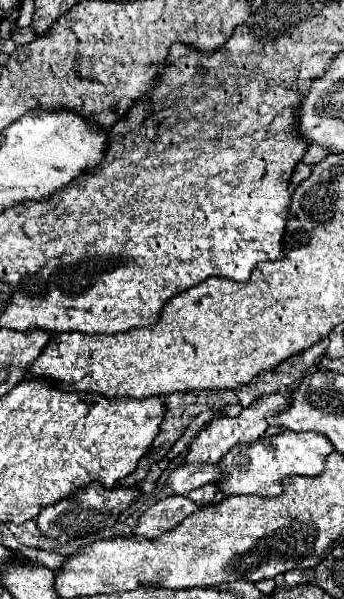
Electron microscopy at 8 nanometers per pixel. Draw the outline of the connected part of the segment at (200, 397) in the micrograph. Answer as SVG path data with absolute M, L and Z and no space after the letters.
M193 390L193 392L185 392L185 394L179 394L179 392L169 394L169 396L165 398L167 410L165 410L165 418L163 418L163 422L161 422L161 432L159 432L157 438L153 440L153 444L151 444L151 448L147 450L147 454L139 460L135 472L131 472L131 474L129 474L127 478L123 478L119 484L121 484L121 486L133 486L135 482L141 482L141 480L147 476L151 464L155 464L157 460L161 460L161 458L171 450L171 446L173 446L173 444L177 442L177 438L180 438L181 434L189 428L189 424L199 415L199 412L205 412L205 410L213 410L213 408L215 408L213 402L215 402L217 406L225 406L225 404L238 403L238 398L235 390L199 390L199 392Z

